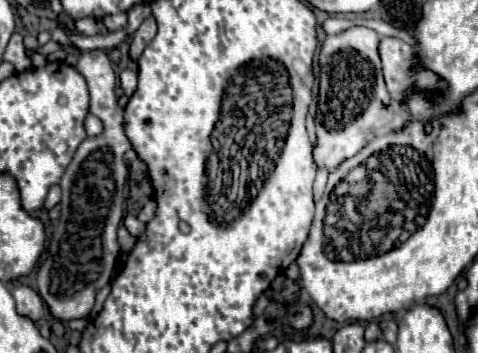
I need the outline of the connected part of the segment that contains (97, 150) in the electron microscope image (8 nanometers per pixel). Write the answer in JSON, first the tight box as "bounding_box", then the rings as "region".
{"bounding_box":[37,51,131,321],"region":[[[83,51],[75,69],[85,77],[89,85],[91,105],[89,111],[97,115],[105,131],[99,137],[87,137],[75,151],[73,161],[61,177],[61,219],[51,235],[47,259],[37,273],[37,291],[47,303],[51,315],[61,321],[91,319],[91,309],[97,291],[111,279],[115,259],[119,253],[117,227],[123,219],[127,165],[123,153],[131,149],[131,143],[123,131],[123,109],[115,97],[115,71],[105,51]]]}

